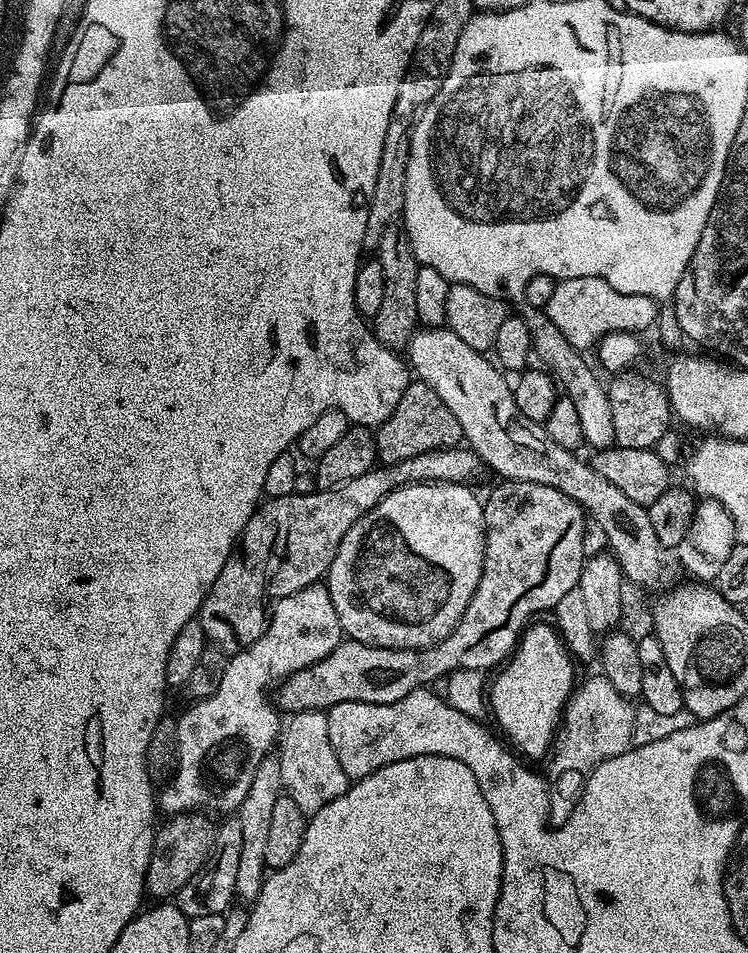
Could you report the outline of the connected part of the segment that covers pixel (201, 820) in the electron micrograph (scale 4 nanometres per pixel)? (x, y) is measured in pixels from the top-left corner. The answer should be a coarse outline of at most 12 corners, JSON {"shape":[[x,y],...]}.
{"shape":[[181,812],[155,829],[144,875],[160,902],[211,854],[213,817]]}

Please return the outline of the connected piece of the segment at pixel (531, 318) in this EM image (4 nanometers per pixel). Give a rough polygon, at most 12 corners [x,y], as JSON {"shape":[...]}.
{"shape":[[526,306],[535,359],[574,403],[585,443],[616,440],[607,385],[545,309]]}

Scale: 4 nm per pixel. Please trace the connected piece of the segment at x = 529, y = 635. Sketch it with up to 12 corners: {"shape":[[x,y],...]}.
{"shape":[[531,623],[489,689],[530,758],[549,753],[575,685],[551,623]]}

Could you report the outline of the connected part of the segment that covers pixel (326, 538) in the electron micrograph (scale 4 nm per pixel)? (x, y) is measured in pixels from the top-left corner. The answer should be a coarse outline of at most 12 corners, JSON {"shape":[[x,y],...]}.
{"shape":[[467,446],[268,498],[198,619],[231,654],[327,573],[346,530],[405,484],[467,484]]}

